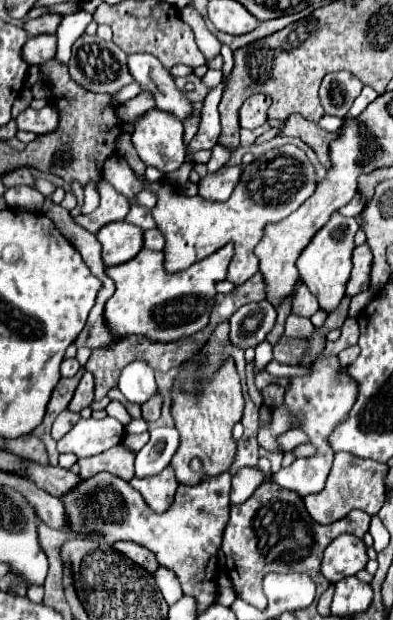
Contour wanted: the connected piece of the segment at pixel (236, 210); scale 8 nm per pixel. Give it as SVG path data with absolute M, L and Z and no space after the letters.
M292 143L282 145L280 149L270 149L260 159L254 159L250 167L242 167L240 181L230 199L224 203L204 201L198 195L178 195L166 179L150 183L146 177L140 177L140 181L146 183L146 189L158 193L158 205L152 209L152 215L158 229L166 237L166 269L170 273L184 271L192 263L212 255L226 243L234 241L236 255L228 269L228 281L232 281L234 285L242 285L258 271L254 247L262 239L262 229L268 223L282 221L290 213L294 213L314 193L318 185L310 159L302 149Z

